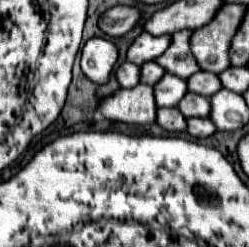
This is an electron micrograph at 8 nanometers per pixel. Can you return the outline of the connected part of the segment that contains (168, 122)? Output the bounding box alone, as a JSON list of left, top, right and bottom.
[158,108,186,132]

